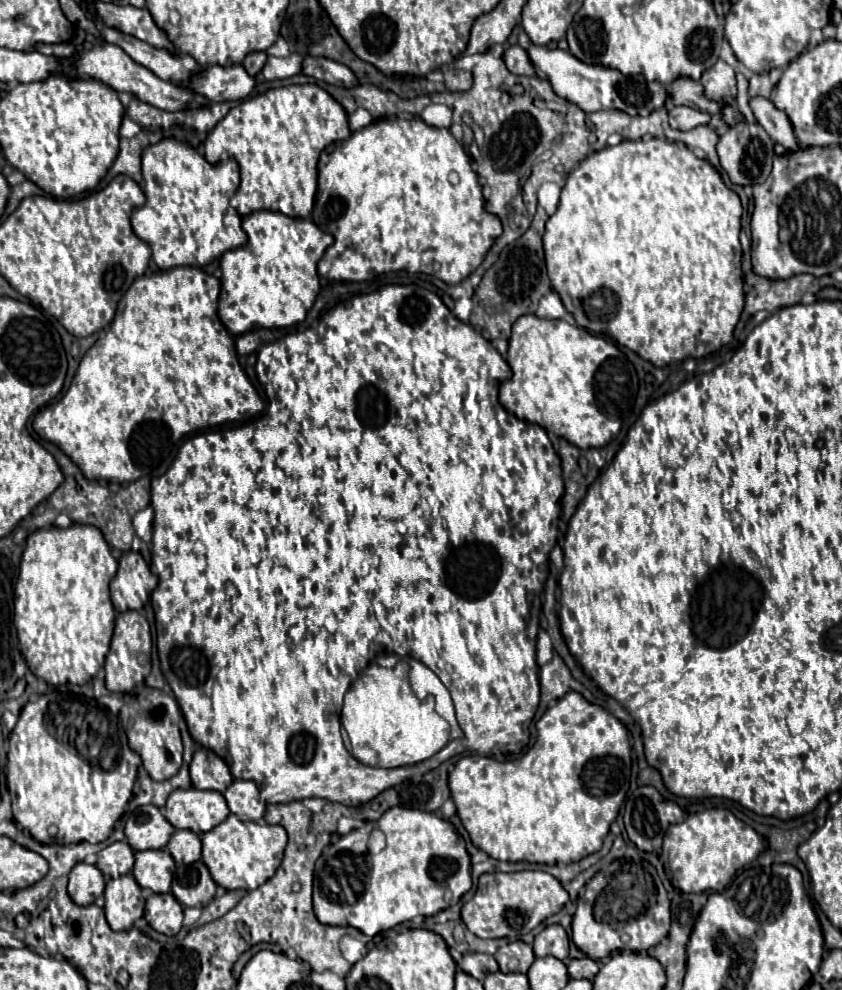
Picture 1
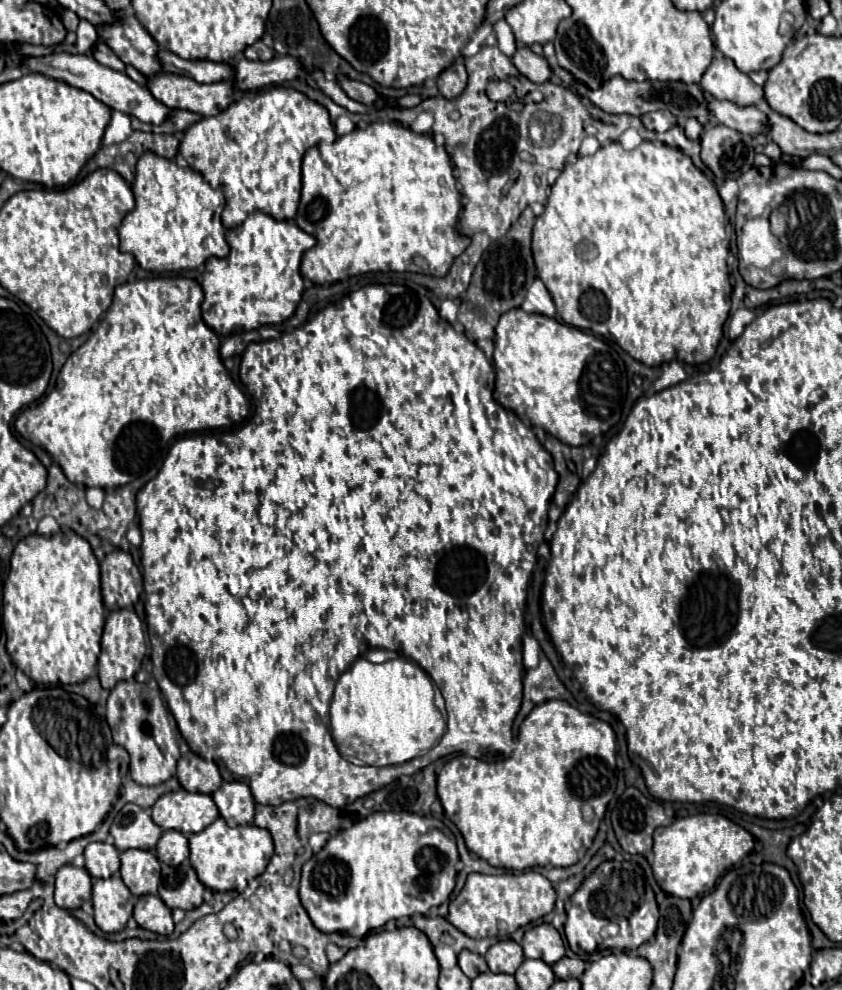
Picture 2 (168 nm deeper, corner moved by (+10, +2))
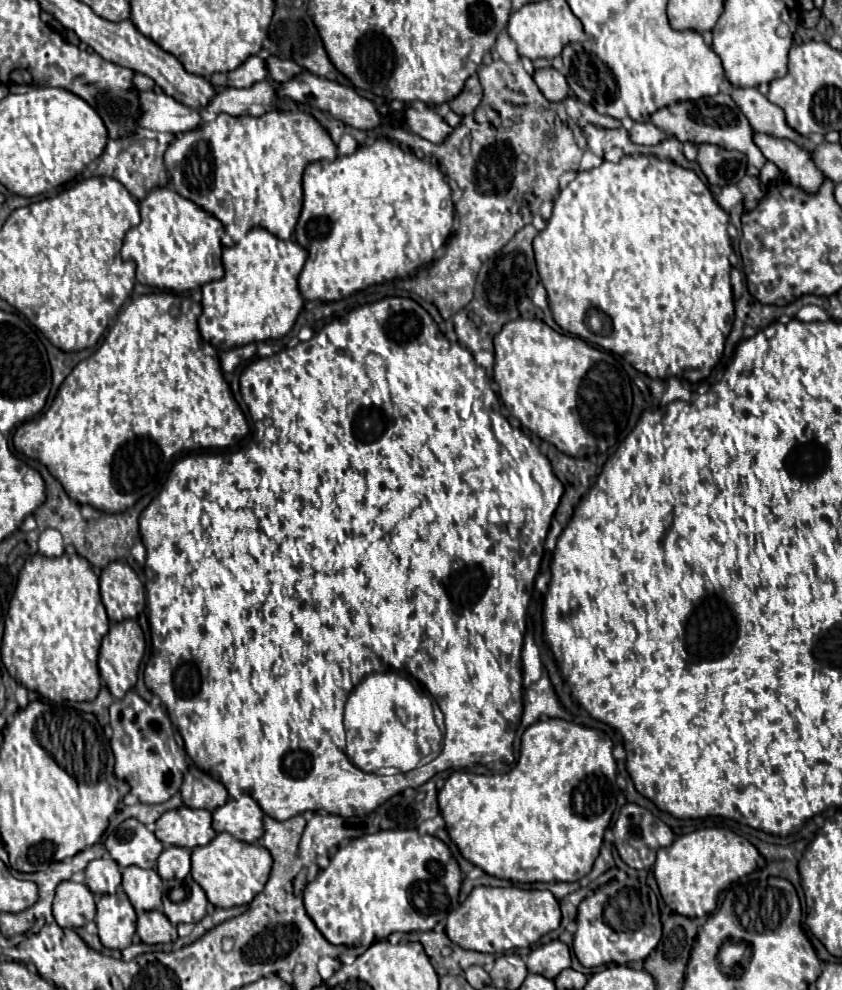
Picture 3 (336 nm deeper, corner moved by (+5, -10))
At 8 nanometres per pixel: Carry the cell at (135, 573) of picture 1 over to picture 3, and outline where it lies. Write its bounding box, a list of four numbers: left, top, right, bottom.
[100,562,144,622]

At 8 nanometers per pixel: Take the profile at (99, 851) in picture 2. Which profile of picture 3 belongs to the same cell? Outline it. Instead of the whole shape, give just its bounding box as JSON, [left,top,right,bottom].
[86,856,120,894]

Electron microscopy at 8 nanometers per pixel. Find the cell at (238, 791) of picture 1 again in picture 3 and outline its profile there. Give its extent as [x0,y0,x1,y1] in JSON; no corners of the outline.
[212,794,264,842]

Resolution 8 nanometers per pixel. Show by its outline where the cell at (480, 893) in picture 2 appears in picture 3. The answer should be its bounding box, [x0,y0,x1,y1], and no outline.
[446,886,560,954]

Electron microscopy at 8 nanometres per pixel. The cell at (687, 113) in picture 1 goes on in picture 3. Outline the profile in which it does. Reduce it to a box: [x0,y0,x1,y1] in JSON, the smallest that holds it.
[628,122,666,146]

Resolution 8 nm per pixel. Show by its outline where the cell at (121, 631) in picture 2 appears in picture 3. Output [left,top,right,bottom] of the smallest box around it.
[98,620,146,698]

